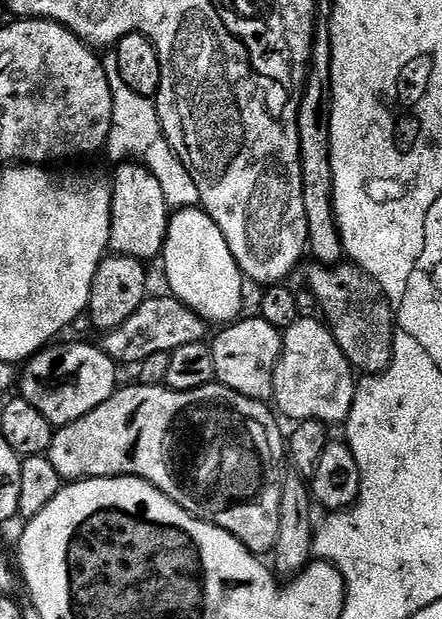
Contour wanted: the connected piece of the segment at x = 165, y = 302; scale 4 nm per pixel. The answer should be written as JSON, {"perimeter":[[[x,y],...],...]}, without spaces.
{"perimeter":[[[163,293],[157,299],[146,297],[130,317],[118,329],[107,332],[103,336],[103,351],[112,358],[116,364],[132,363],[139,365],[146,361],[146,357],[154,357],[154,353],[171,353],[182,349],[182,345],[194,345],[205,342],[208,327],[205,316],[200,315],[194,309],[190,309],[185,303],[172,298],[171,294]]]}

